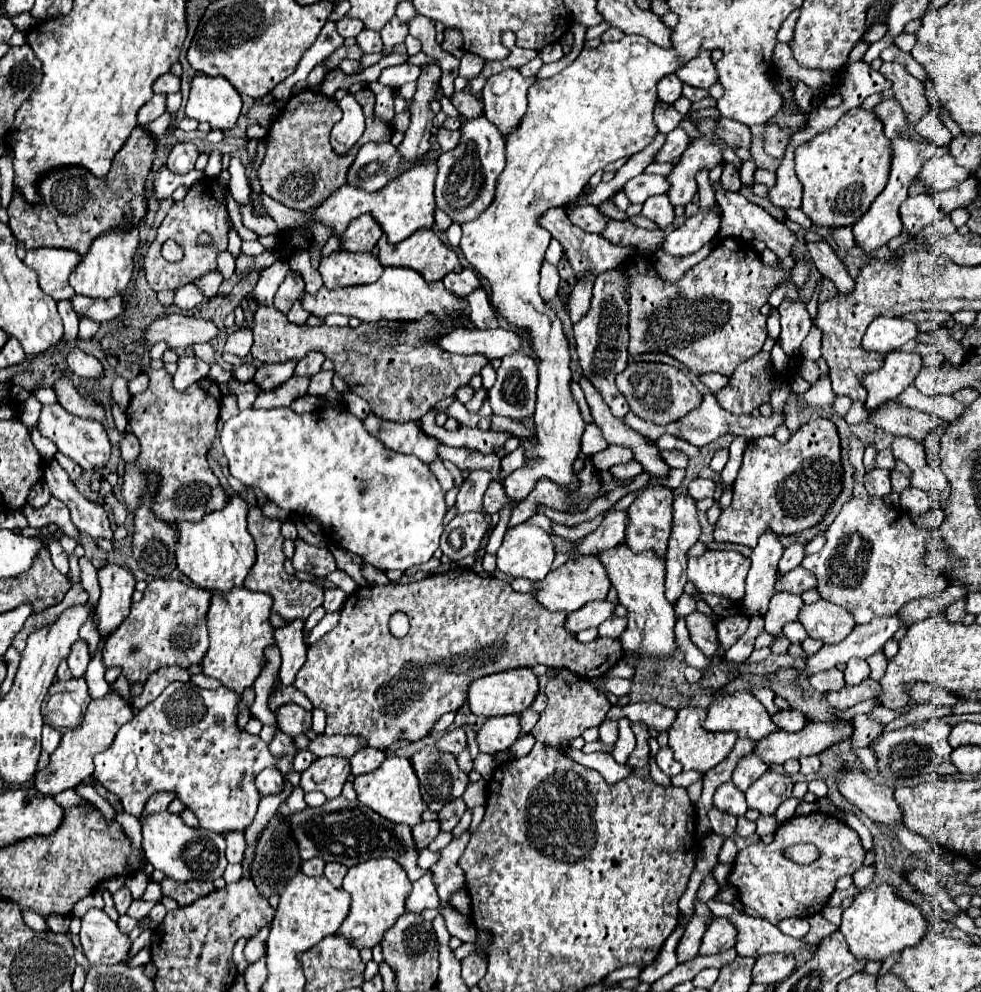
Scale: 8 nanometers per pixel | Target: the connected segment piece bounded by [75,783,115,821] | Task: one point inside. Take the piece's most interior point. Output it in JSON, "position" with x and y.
{"position":[86,791]}

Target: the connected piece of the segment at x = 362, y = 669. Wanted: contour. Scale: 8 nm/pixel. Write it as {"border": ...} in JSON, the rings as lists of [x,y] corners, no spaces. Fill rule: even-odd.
{"border":[[[457,569],[457,571],[449,571],[449,573],[439,573],[439,575],[425,577],[421,581],[409,583],[409,585],[393,585],[393,583],[389,583],[389,585],[375,585],[375,587],[359,587],[343,603],[339,625],[333,631],[329,631],[325,637],[321,637],[315,645],[309,647],[307,661],[299,669],[293,685],[309,697],[313,707],[321,707],[327,713],[325,735],[337,735],[337,733],[341,733],[341,735],[363,735],[363,737],[367,737],[367,745],[369,747],[387,749],[393,741],[399,741],[399,739],[407,739],[407,741],[423,739],[431,731],[433,723],[441,715],[445,715],[449,711],[457,711],[465,703],[469,685],[475,679],[479,679],[479,677],[485,677],[485,675],[491,675],[491,673],[499,673],[499,671],[507,671],[507,669],[515,669],[515,667],[535,667],[535,665],[543,663],[547,667],[569,669],[569,671],[573,671],[575,675],[579,675],[583,679],[597,679],[597,677],[603,677],[621,659],[621,647],[619,647],[617,639],[601,639],[601,637],[597,637],[591,643],[579,643],[575,639],[575,635],[569,635],[569,631],[563,629],[563,623],[565,623],[565,613],[551,613],[541,603],[537,603],[537,599],[531,593],[517,593],[517,591],[513,591],[513,587],[507,581],[483,579],[477,573],[473,573],[471,569]],[[395,611],[407,613],[409,623],[411,623],[411,629],[409,629],[409,633],[403,639],[397,639],[397,637],[393,637],[389,633],[389,617]]]}

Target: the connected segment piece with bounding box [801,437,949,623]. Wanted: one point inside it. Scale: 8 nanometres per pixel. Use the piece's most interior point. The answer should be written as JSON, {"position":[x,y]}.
{"position":[872,564]}

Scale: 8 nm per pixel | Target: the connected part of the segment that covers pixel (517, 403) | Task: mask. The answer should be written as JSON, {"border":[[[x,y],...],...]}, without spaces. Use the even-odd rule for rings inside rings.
{"border":[[[515,351],[501,359],[497,381],[489,389],[489,399],[495,415],[511,419],[529,417],[535,411],[537,363],[533,357]]]}

